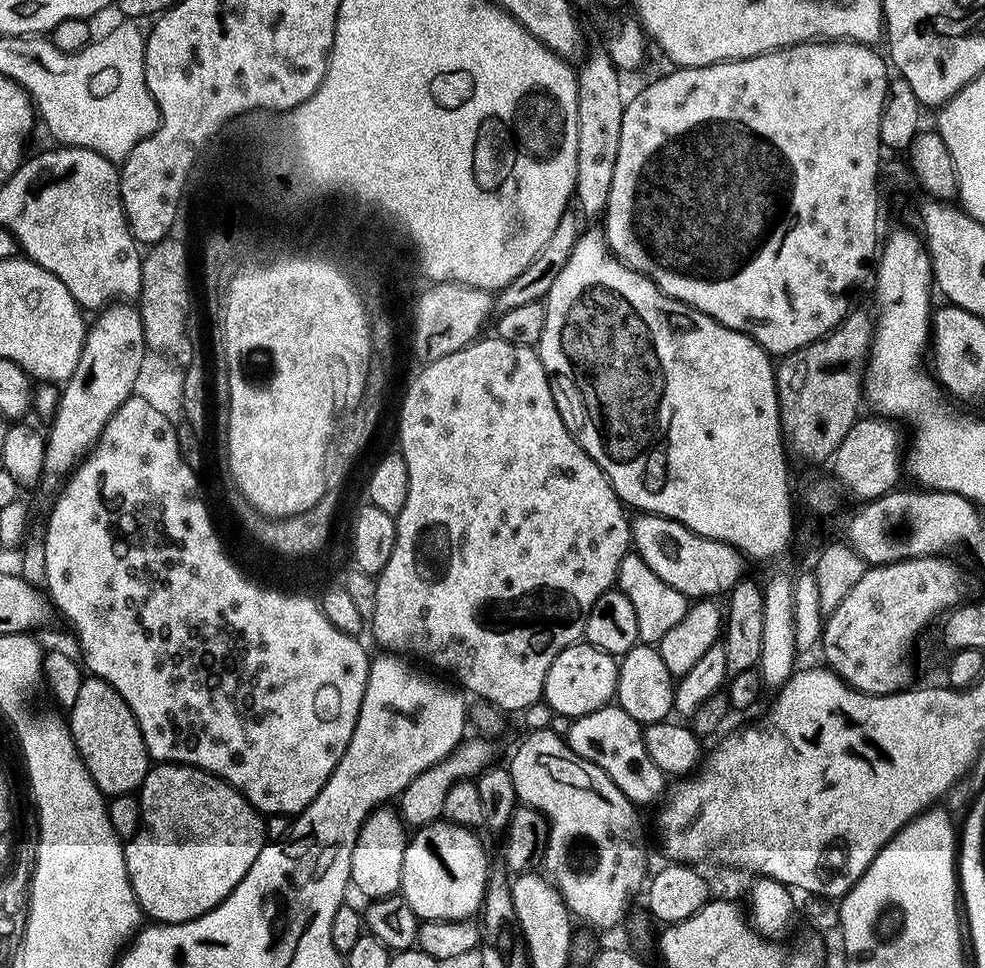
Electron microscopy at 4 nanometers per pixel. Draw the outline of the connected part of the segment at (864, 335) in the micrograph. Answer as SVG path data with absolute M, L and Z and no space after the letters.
M849 311L842 323L827 336L787 353L781 359L784 361L775 365L776 393L780 403L780 431L784 434L787 451L793 457L796 455L808 464L820 464L823 460L824 463L831 461L836 455L842 438L846 438L850 426L854 426L858 419L859 412L856 411L859 410L860 404L862 405L862 381L872 346L873 331L873 317L868 317L864 312Z

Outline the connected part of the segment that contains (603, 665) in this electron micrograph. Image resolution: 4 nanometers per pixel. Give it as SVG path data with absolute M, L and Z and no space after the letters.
M587 642L572 644L566 650L562 650L562 654L558 654L558 658L554 658L554 662L550 666L550 674L546 674L543 703L545 705L548 703L558 715L568 716L567 718L585 716L599 708L607 708L613 703L616 694L619 669L620 665L615 655L604 652Z

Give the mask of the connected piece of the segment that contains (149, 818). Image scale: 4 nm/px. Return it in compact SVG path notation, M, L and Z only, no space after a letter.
M157 763L155 766L149 767L146 778L138 789L138 799L141 825L134 834L134 838L130 838L124 844L124 857L126 858L130 886L134 886L134 894L140 903L141 913L147 919L149 916L149 921L162 924L181 924L187 920L197 920L202 914L206 914L212 908L217 908L232 893L234 886L238 886L238 882L242 882L242 878L246 878L246 870L250 870L250 866L254 866L254 858L258 858L258 854L264 849L266 843L266 837L264 837L265 817L257 812L256 807L238 789L231 788L224 780L219 780L213 772L191 768L188 764Z

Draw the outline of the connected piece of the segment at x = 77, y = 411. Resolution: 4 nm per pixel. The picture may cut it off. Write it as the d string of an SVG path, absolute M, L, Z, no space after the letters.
M115 301L103 307L97 313L97 320L85 333L82 354L79 356L78 366L74 374L63 383L58 396L56 410L53 412L52 426L48 429L44 448L44 475L45 479L54 482L65 479L72 469L84 458L85 454L96 443L106 422L116 412L130 395L133 395L136 377L142 364L142 358L148 351L143 334L143 326L139 309L128 302Z

